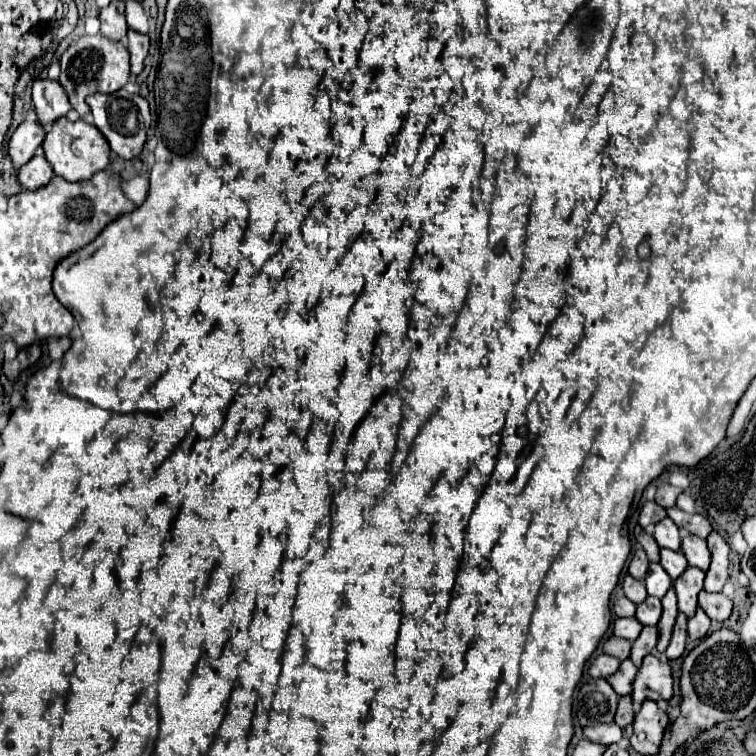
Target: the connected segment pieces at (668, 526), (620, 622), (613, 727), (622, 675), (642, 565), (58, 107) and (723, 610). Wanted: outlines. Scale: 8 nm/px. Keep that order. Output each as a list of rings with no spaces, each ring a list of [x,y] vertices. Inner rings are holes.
[[[668,517],[654,525],[654,539],[660,547],[668,547],[674,551],[680,549],[680,529]]]
[[[630,617],[630,619],[616,619],[614,621],[614,635],[616,637],[634,641],[640,635],[640,631],[642,631],[642,625],[634,617]]]
[[[616,723],[588,725],[588,727],[584,727],[584,737],[594,743],[600,743],[600,745],[612,745],[622,737],[622,729]]]
[[[626,659],[626,661],[620,663],[620,669],[614,675],[608,675],[606,677],[606,681],[612,685],[612,689],[618,695],[628,695],[630,693],[630,683],[632,683],[636,671],[638,669],[634,667],[634,663],[630,663],[630,659]]]
[[[638,547],[636,551],[634,551],[634,557],[632,557],[632,561],[630,561],[630,565],[628,565],[628,573],[632,575],[632,577],[636,577],[636,579],[644,579],[644,575],[646,575],[646,571],[648,571],[648,559],[646,559],[646,553],[642,551],[642,547]]]
[[[36,79],[32,85],[32,101],[42,125],[54,123],[72,109],[64,87],[54,79]]]
[[[700,591],[698,595],[698,603],[700,607],[704,609],[704,613],[716,621],[716,623],[722,623],[730,617],[730,611],[732,611],[732,601],[722,595],[722,593],[708,593],[708,591]]]

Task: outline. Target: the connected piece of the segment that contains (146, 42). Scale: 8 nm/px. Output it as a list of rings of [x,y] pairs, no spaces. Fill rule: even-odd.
[[[134,29],[128,31],[128,51],[130,51],[130,65],[132,65],[132,75],[138,75],[144,69],[144,59],[148,57],[148,47],[150,47],[150,37],[144,33],[138,33]]]

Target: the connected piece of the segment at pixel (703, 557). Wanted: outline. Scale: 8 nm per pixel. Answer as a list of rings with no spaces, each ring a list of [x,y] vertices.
[[[686,535],[682,539],[682,553],[688,559],[688,565],[694,565],[702,571],[708,569],[710,565],[710,551],[706,545],[706,539],[700,539],[696,535]]]

